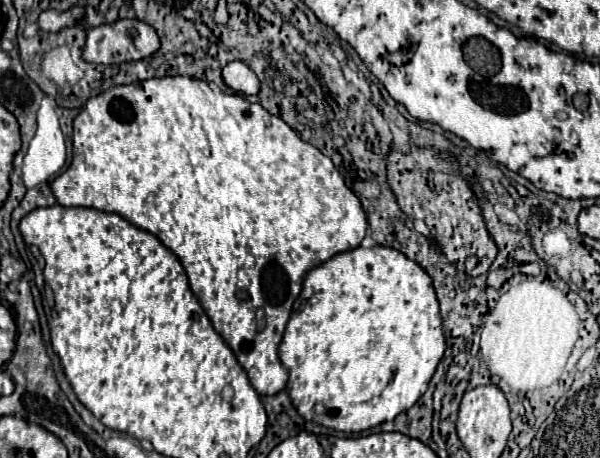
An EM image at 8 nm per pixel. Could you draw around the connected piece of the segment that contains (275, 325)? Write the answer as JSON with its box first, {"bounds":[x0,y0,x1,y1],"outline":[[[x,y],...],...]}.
{"bounds":[51,77,367,395],"outline":[[[161,77],[131,85],[119,85],[91,97],[85,109],[73,121],[73,161],[65,173],[55,177],[51,183],[53,195],[63,207],[91,207],[105,213],[117,213],[139,229],[153,233],[165,247],[169,247],[183,263],[191,291],[203,305],[207,317],[211,319],[215,331],[225,339],[225,343],[235,353],[239,365],[245,369],[251,385],[259,395],[277,395],[285,389],[289,371],[279,361],[277,347],[283,339],[287,321],[291,317],[291,307],[301,293],[305,273],[329,261],[337,253],[345,253],[361,245],[367,233],[367,217],[361,209],[355,193],[345,185],[343,175],[335,169],[333,161],[325,157],[317,147],[303,141],[281,117],[267,113],[259,103],[249,103],[241,95],[227,95],[223,91],[213,91],[205,81],[191,77]]]}

